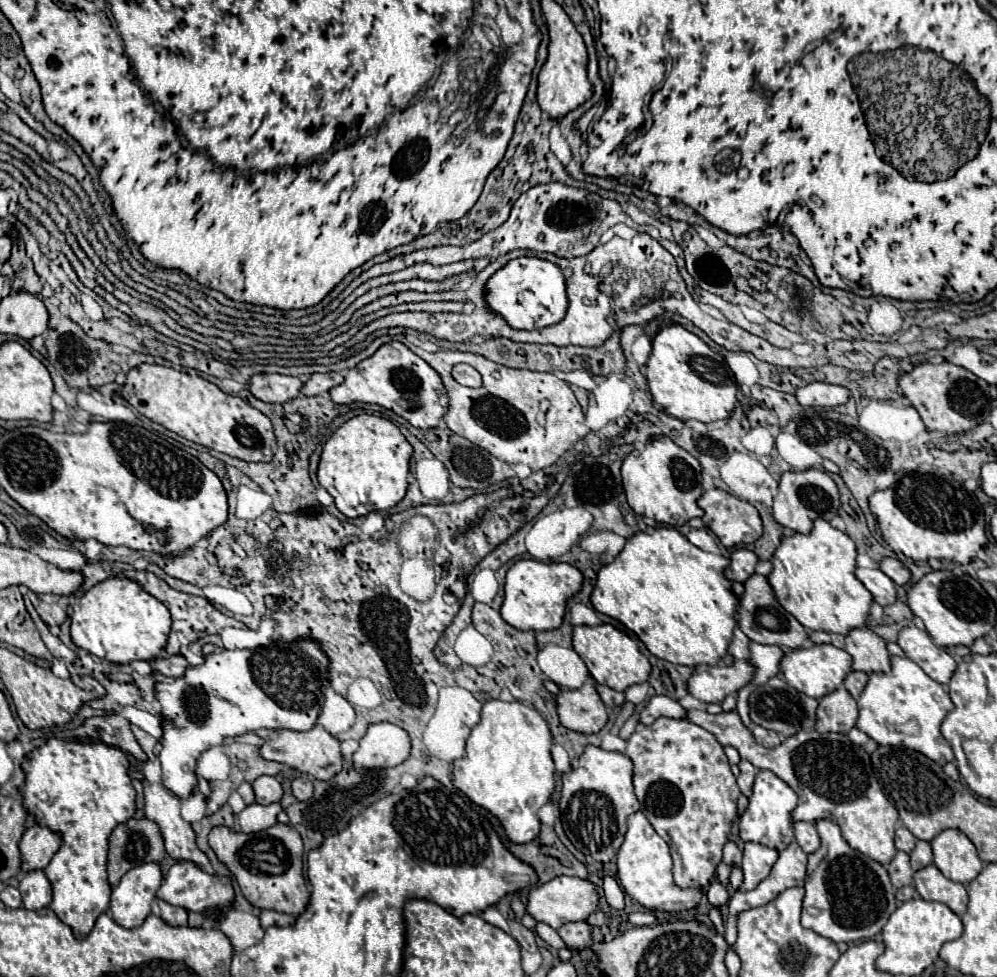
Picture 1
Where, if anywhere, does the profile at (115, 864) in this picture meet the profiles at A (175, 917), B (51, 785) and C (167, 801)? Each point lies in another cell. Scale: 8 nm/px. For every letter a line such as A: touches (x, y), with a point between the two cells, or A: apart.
A: apart
B: touches (108, 851)
C: touches (159, 830)

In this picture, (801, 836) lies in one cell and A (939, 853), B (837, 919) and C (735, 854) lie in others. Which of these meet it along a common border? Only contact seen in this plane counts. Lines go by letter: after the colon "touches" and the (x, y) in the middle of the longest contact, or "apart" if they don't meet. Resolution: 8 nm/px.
A: apart
B: touches (819, 839)
C: apart

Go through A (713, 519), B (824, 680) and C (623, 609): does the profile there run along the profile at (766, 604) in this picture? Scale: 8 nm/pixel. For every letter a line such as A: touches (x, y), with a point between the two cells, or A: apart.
A: apart
B: touches (799, 647)
C: touches (736, 612)

